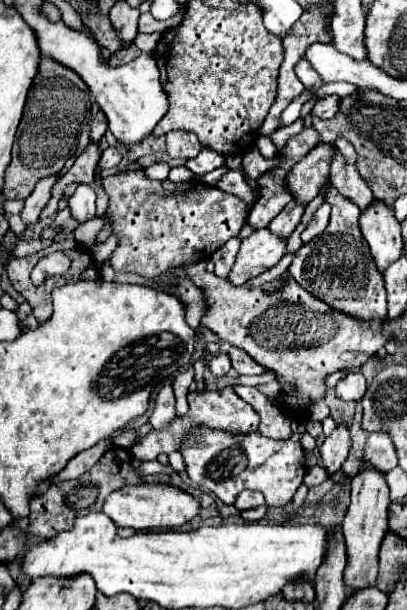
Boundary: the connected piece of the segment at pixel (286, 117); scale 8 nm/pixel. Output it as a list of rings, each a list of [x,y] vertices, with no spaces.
[[[305,90],[301,96],[297,96],[297,98],[281,112],[281,116],[279,116],[279,128],[285,128],[285,126],[293,124],[293,122],[299,118],[299,112],[301,112],[301,108],[303,108],[303,104],[305,104],[307,100],[311,100],[311,92],[309,92],[309,90]]]

